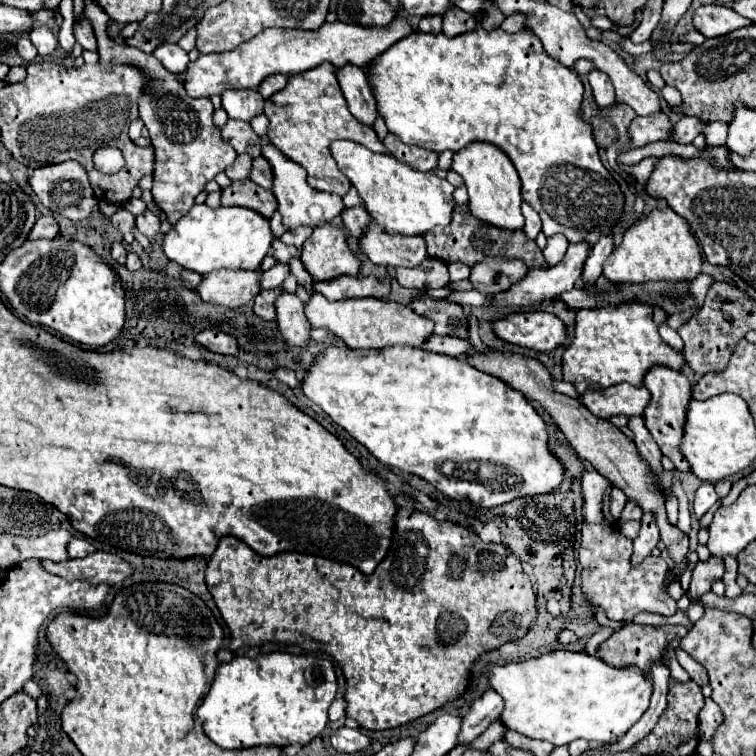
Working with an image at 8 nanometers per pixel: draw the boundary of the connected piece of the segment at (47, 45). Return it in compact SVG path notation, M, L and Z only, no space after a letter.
M36 24L36 26L32 28L30 40L32 40L32 44L36 46L36 50L38 50L40 56L50 56L50 54L56 50L56 46L58 46L58 40L56 40L56 36L52 34L52 30L50 30L48 26L40 26L40 24Z

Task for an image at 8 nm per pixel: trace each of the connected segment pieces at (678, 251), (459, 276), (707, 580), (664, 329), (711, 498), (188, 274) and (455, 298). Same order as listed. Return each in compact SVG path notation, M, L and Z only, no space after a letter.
M654 208L648 216L632 224L622 244L604 262L604 276L612 282L648 282L648 280L694 280L702 268L698 240L692 236L688 222L670 208Z
M452 262L452 264L448 266L448 270L450 270L450 280L452 280L452 282L466 280L466 278L470 276L470 266L466 266L466 264L462 264L462 262Z
M710 556L706 562L698 562L692 570L692 580L690 580L690 594L700 596L710 590L712 582L722 578L724 574L724 562L718 556Z
M664 321L658 328L659 334L664 342L668 342L668 344L672 344L672 348L676 348L678 352L682 352L682 348L684 348L684 344L682 344L682 340L680 340L680 336L678 336L678 332L676 330L672 330L667 325L667 322Z
M704 482L698 490L696 490L696 496L694 496L694 514L700 518L704 516L710 506L718 500L716 492L714 492L714 484L712 482Z
M183 268L180 273L180 280L187 289L195 289L202 281L202 275Z
M476 290L454 291L446 299L451 302L456 302L462 306L480 307L488 306L490 304L488 296L481 294Z

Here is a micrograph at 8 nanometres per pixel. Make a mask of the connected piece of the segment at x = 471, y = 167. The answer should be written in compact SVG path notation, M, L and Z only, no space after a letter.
M470 142L454 154L452 170L464 178L470 196L468 206L476 218L506 230L520 230L524 226L524 216L520 212L520 178L514 164L500 148L496 148L490 142Z

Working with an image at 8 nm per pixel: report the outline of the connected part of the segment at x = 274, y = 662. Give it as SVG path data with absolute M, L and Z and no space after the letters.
M284 652L264 654L256 660L238 656L228 664L220 664L214 676L214 682L204 696L196 716L202 724L204 734L220 748L236 750L236 748L254 748L254 746L278 746L284 748L288 744L306 746L312 738L316 738L328 724L328 708L336 696L336 674L332 662L328 658L318 658L314 654L294 656Z

